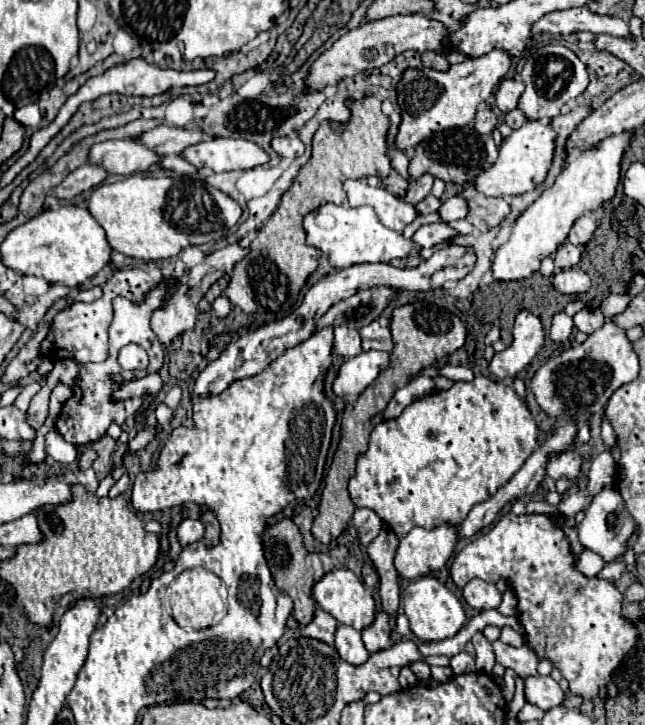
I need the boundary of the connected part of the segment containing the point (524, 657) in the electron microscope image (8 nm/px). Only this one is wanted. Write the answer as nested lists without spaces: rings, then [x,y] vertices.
[[[495,640],[493,652],[495,652],[495,658],[501,666],[513,668],[515,674],[521,676],[523,680],[527,680],[531,676],[539,676],[539,672],[537,672],[539,656],[527,644],[523,644],[521,648],[513,648],[513,646],[507,646],[507,644]]]

